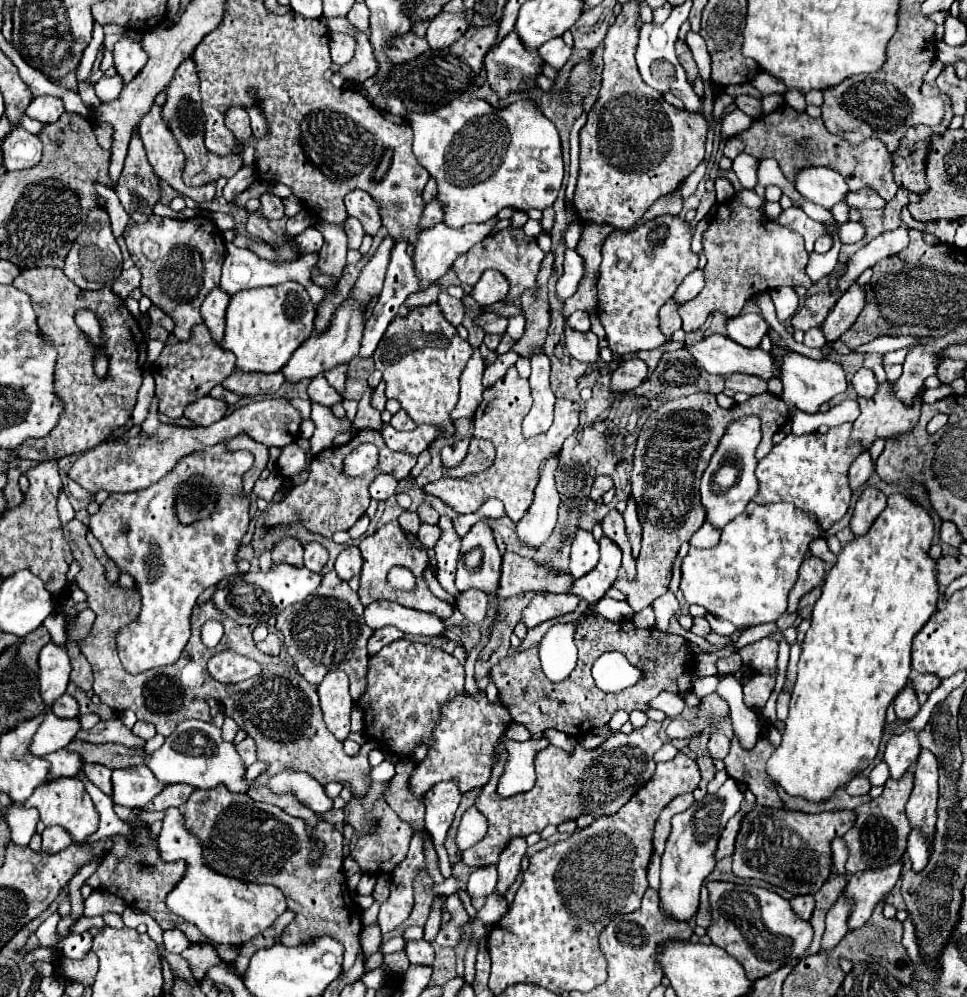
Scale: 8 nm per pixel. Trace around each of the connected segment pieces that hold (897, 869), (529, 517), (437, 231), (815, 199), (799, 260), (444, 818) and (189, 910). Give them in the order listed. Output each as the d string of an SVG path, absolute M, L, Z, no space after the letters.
M902 859L892 865L886 865L884 869L882 867L866 869L850 877L850 883L844 889L844 893L856 901L856 907L852 909L848 921L850 929L858 929L868 921L874 907L880 901L884 901L886 895L894 889L896 881L900 879L900 873L902 873Z
M560 451L542 461L540 481L534 491L534 501L516 527L518 539L522 543L538 547L552 535L556 527L558 507L560 507L560 493L556 489L558 469L560 469Z
M492 217L486 223L468 223L468 225L462 225L458 229L452 229L444 221L440 221L438 225L422 231L418 237L418 245L414 249L414 263L416 263L418 275L422 277L422 289L426 289L432 281L440 279L450 269L454 257L458 257L460 253L466 253L470 247L480 243L494 229L496 223L498 223L498 217Z
M814 167L806 169L798 175L798 181L794 187L812 203L832 209L834 205L846 201L846 195L850 193L844 177L840 173L834 173L828 167Z
M724 201L718 213L710 221L710 229L704 233L704 253L708 263L704 267L706 285L688 303L680 307L684 331L696 331L704 325L708 313L722 311L726 317L738 315L742 305L756 293L772 291L782 285L812 285L804 267L808 263L808 251L804 239L794 231L770 225L756 209L738 205L738 201Z
M440 781L434 787L428 789L428 793L424 795L424 803L426 803L426 829L432 833L434 839L434 847L438 851L440 857L440 869L444 877L450 877L450 861L448 861L448 853L444 847L446 841L446 833L452 825L454 813L460 805L462 793L458 789L456 781Z
M168 807L164 811L164 825L160 831L158 847L164 861L186 861L186 873L182 881L166 897L168 909L176 917L194 923L210 943L240 947L264 933L286 911L286 897L278 887L248 883L244 879L228 877L212 869L204 859L204 847L200 839L186 829L180 809Z

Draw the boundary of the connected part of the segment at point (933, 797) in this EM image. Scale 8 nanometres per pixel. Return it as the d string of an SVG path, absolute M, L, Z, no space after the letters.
M922 749L914 765L914 789L906 803L906 815L912 827L922 829L926 835L934 835L936 825L936 801L938 801L938 759Z

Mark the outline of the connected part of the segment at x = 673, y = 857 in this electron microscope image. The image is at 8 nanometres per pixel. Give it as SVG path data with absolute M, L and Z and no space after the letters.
M730 777L718 793L706 795L700 801L694 801L686 811L674 815L672 831L666 841L666 849L662 853L662 871L660 871L660 901L664 913L672 915L678 921L688 921L698 909L700 887L708 873L714 869L714 849L722 829L728 819L732 819L744 803L744 795L740 793L736 781Z

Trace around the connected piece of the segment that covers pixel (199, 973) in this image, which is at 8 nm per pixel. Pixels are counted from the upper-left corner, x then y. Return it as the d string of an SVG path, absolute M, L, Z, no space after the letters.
M192 943L186 951L182 951L182 955L188 959L190 967L192 967L192 973L194 977L200 981L206 973L206 969L222 963L218 951L210 945L210 943Z

